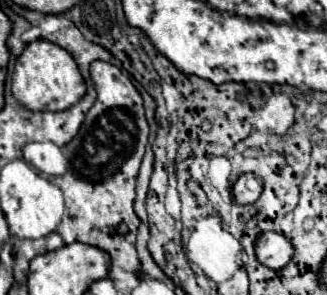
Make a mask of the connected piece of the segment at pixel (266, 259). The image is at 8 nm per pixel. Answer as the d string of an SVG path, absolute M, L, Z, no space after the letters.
M260 233L256 237L256 243L254 243L254 251L256 251L256 257L262 265L270 267L270 269L282 269L290 263L292 255L294 255L294 249L292 245L286 241L284 235L280 233Z

